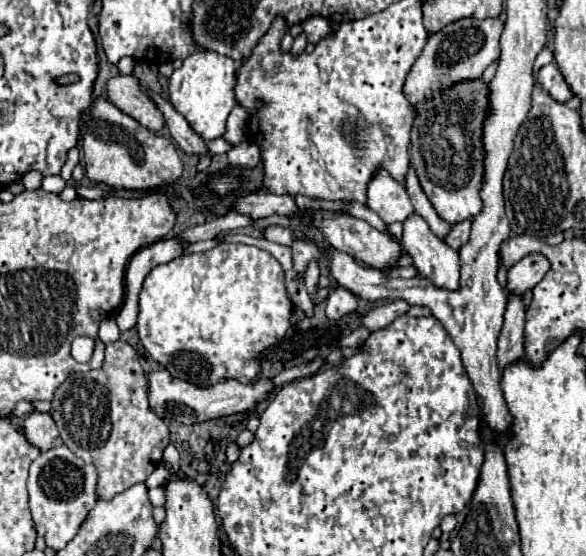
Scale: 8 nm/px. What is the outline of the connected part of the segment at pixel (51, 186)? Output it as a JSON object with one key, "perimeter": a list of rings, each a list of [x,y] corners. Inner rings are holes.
{"perimeter":[[[52,175],[52,177],[42,179],[42,189],[48,193],[60,193],[64,187],[66,187],[66,181],[60,175]]]}

